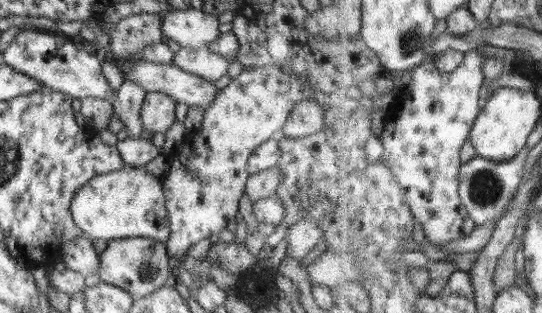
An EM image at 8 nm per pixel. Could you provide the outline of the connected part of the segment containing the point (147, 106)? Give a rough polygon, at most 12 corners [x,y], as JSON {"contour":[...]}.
{"contour":[[147,93],[140,120],[148,133],[165,133],[175,122],[176,102]]}

